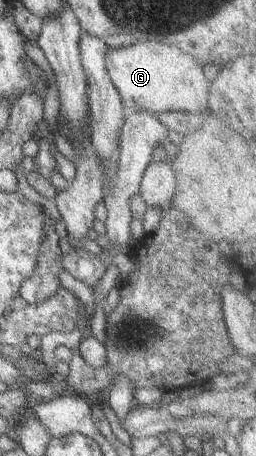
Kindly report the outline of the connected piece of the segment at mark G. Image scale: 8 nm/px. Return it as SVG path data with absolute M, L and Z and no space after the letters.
M135 40L132 45L107 48L106 73L121 100L123 112L127 115L134 111L150 114L164 111L200 113L206 109L206 93L209 79L203 69L186 53L178 51L160 41Z

